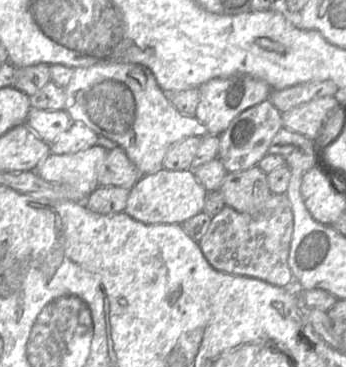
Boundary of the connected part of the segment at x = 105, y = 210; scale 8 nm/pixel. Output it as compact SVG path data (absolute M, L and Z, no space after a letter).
M99 186L85 200L86 207L103 215L123 212L130 189L119 186Z

